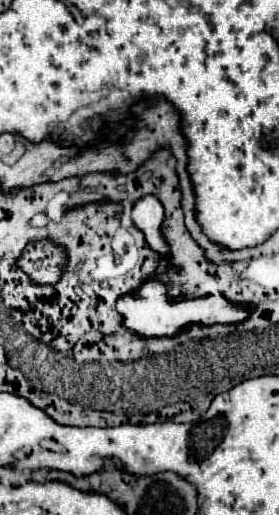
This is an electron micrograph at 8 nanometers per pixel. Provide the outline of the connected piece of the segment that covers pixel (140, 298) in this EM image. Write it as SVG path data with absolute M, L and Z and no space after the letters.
M147 281L139 289L139 293L135 293L135 297L121 297L117 301L117 309L119 313L123 313L125 325L135 329L137 333L143 333L143 337L163 337L163 335L173 337L175 333L179 333L179 329L183 329L183 325L191 321L203 321L205 325L211 325L211 323L235 323L247 317L247 309L243 305L231 305L221 295L201 297L199 301L173 301L173 303L167 303L165 299L167 289L163 289L159 281Z

